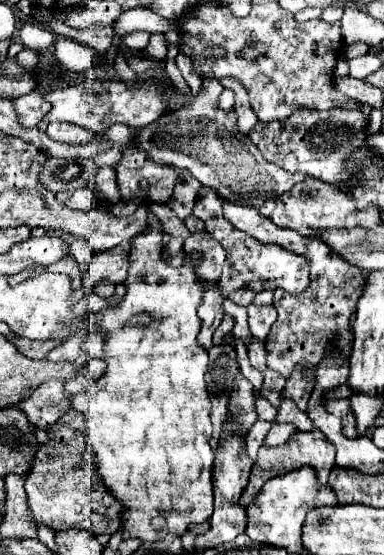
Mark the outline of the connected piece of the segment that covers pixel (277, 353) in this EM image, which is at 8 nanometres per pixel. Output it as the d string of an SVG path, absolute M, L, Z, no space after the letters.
M225 202L225 218L239 230L247 232L249 236L257 238L259 242L267 244L279 244L295 254L301 254L307 258L311 266L311 284L305 292L293 296L283 290L275 290L275 302L273 306L279 312L279 318L271 326L271 332L267 336L267 366L281 370L283 376L289 378L289 374L295 370L295 366L305 366L309 372L307 376L313 380L319 362L327 354L327 348L333 344L335 350L345 358L349 358L353 348L353 330L351 330L351 316L357 310L359 296L363 294L367 272L359 266L353 266L349 262L343 262L337 252L333 252L323 240L319 238L303 238L295 234L293 230L283 230L275 226L267 216L263 216L257 208L239 206Z

